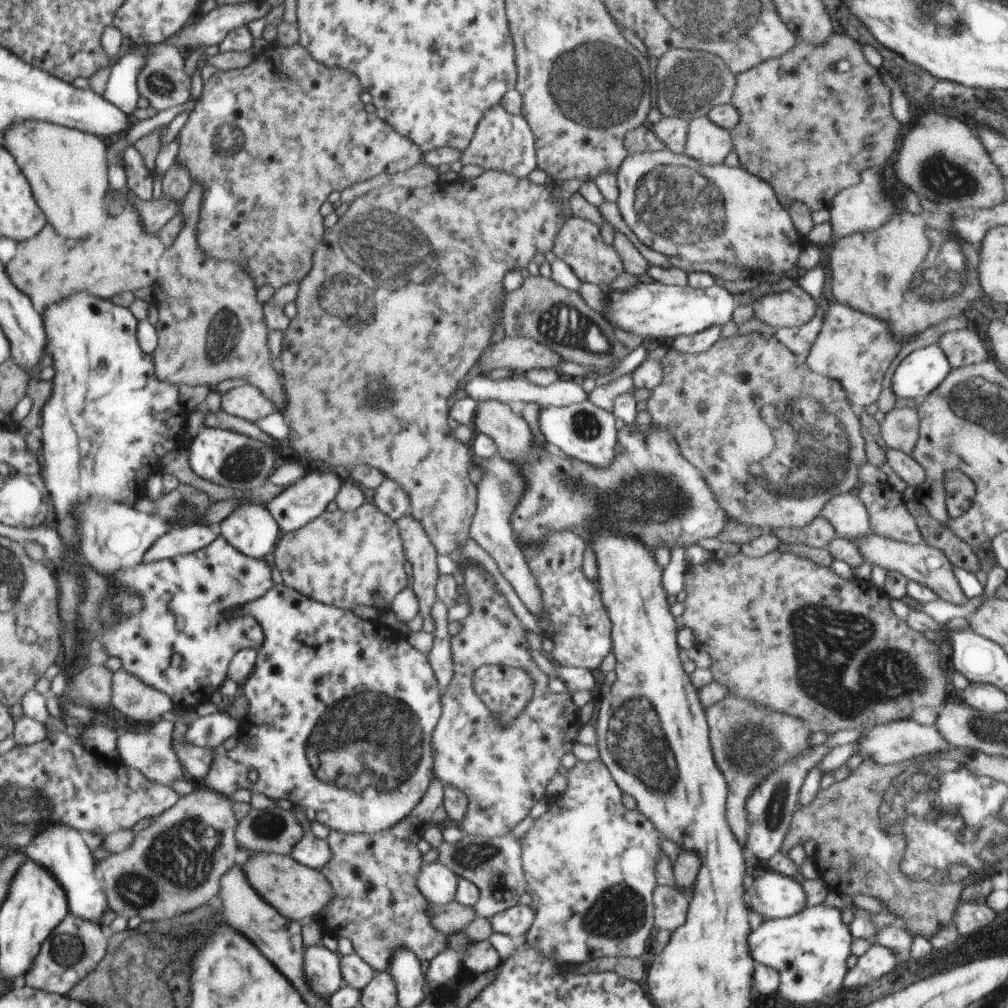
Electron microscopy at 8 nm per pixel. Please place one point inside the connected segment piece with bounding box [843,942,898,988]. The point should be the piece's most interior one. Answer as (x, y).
(878, 960)

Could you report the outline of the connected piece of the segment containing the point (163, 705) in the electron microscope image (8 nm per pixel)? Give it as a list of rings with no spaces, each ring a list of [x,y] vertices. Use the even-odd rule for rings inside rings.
[[[124,667],[114,673],[112,689],[112,706],[122,716],[129,716],[137,722],[153,722],[157,718],[171,717],[177,709],[168,694],[147,686]]]

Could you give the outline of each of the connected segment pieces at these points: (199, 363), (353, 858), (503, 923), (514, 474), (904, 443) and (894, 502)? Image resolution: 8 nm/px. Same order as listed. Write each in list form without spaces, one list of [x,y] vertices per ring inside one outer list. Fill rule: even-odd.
[[[194,180],[189,194],[182,203],[181,212],[185,215],[187,224],[183,232],[162,256],[161,267],[158,270],[157,282],[153,284],[154,301],[159,310],[165,313],[167,321],[161,319],[156,326],[159,344],[154,352],[154,362],[159,380],[175,385],[210,386],[217,388],[226,380],[243,379],[256,386],[285,414],[289,406],[287,388],[280,365],[273,360],[270,346],[270,328],[267,327],[267,304],[257,300],[257,284],[243,270],[241,264],[211,260],[199,246],[197,226],[201,216],[201,207],[205,200],[205,186]]]
[[[435,777],[423,794],[423,800],[419,800],[419,808],[386,831],[373,834],[329,832],[327,839],[333,860],[320,871],[330,880],[335,890],[335,900],[314,920],[321,926],[322,934],[350,939],[354,952],[375,973],[389,968],[390,957],[397,948],[413,952],[419,961],[430,962],[452,942],[452,937],[429,924],[425,914],[427,904],[417,886],[421,868],[417,842],[439,804],[441,782]]]
[[[527,905],[506,908],[489,919],[492,932],[517,938],[525,934],[533,922],[532,910]]]
[[[494,455],[474,463],[481,470],[481,480],[473,482],[477,492],[477,506],[471,519],[468,538],[471,538],[493,558],[499,572],[509,582],[521,604],[534,618],[543,620],[543,606],[541,606],[539,588],[535,584],[535,577],[531,574],[522,549],[518,547],[517,538],[515,538],[510,524],[511,514],[518,506],[519,498],[527,490],[527,484],[523,482],[519,468],[515,468],[515,464],[509,464],[501,456]]]
[[[900,402],[884,414],[879,430],[887,447],[910,454],[918,437],[918,426],[916,407],[908,408]]]
[[[863,483],[857,495],[869,514],[871,531],[877,536],[905,544],[924,543],[898,493],[885,484]]]

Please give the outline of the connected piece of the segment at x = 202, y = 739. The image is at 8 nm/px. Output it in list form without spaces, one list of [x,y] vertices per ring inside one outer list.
[[[228,711],[205,715],[197,718],[188,726],[185,740],[203,748],[217,748],[227,738],[235,736],[239,730],[239,720],[235,720]]]

